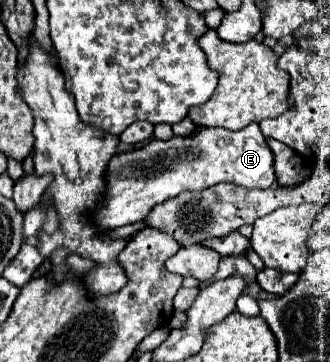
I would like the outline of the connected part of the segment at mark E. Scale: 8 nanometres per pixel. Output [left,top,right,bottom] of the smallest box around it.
[91,122,275,228]

